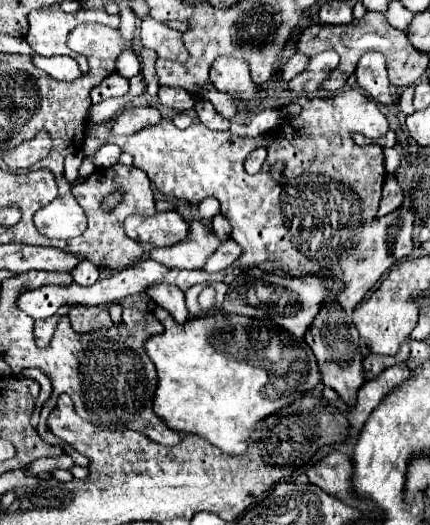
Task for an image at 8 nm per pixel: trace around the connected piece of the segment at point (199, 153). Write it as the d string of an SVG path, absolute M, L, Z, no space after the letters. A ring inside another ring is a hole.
M344 89L332 99L300 97L296 103L302 105L302 113L290 121L284 119L280 133L274 137L238 137L230 131L220 133L208 127L194 127L194 123L188 129L178 129L170 117L162 117L158 125L142 129L142 133L134 133L134 137L114 137L114 143L134 157L134 167L142 169L160 193L188 203L202 201L208 195L220 201L222 215L226 215L234 227L232 239L244 251L238 263L220 273L198 275L198 271L170 269L152 259L144 259L90 287L70 283L66 287L50 285L22 293L18 307L34 319L48 319L64 303L102 305L142 293L152 283L172 283L182 291L208 281L232 283L250 267L292 277L336 277L346 283L346 289L336 301L322 307L304 339L318 359L322 383L332 387L348 407L354 407L356 393L366 381L366 375L352 311L388 267L412 253L414 213L400 207L376 219L380 191L386 179L384 153L378 145L358 147L352 143L352 133L376 139L388 131L384 113L370 97L362 95L358 89ZM260 145L268 147L266 163L256 175L248 175L244 171L244 159L248 151ZM280 159L286 163L286 169L282 183L276 183L270 177L270 167Z

